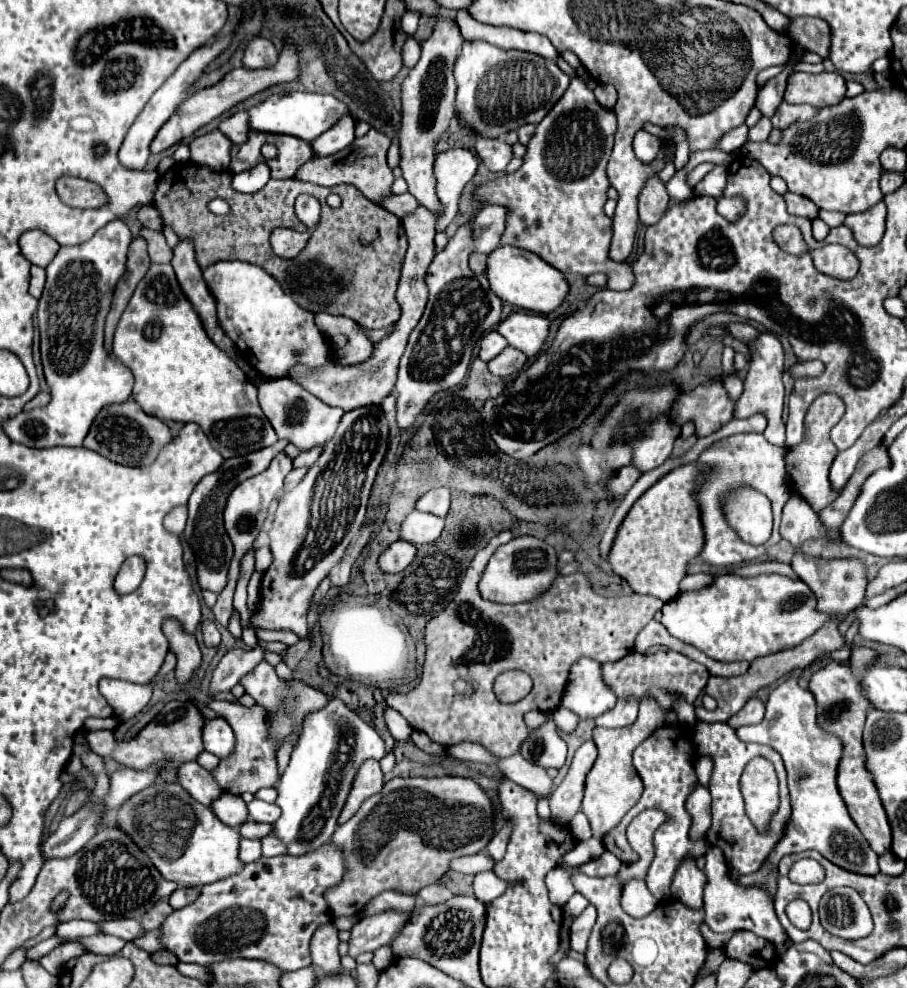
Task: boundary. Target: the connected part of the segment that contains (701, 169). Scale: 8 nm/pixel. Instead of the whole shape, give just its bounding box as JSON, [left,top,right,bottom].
[687,163,715,187]

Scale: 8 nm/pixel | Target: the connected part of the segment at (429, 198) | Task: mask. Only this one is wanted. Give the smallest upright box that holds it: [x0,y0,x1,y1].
[398,18,462,214]

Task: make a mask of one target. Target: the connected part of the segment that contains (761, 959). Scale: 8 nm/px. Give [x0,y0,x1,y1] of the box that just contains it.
[725,931,776,970]

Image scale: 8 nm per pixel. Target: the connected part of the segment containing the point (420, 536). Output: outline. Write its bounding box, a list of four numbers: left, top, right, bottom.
[400,510,444,546]

